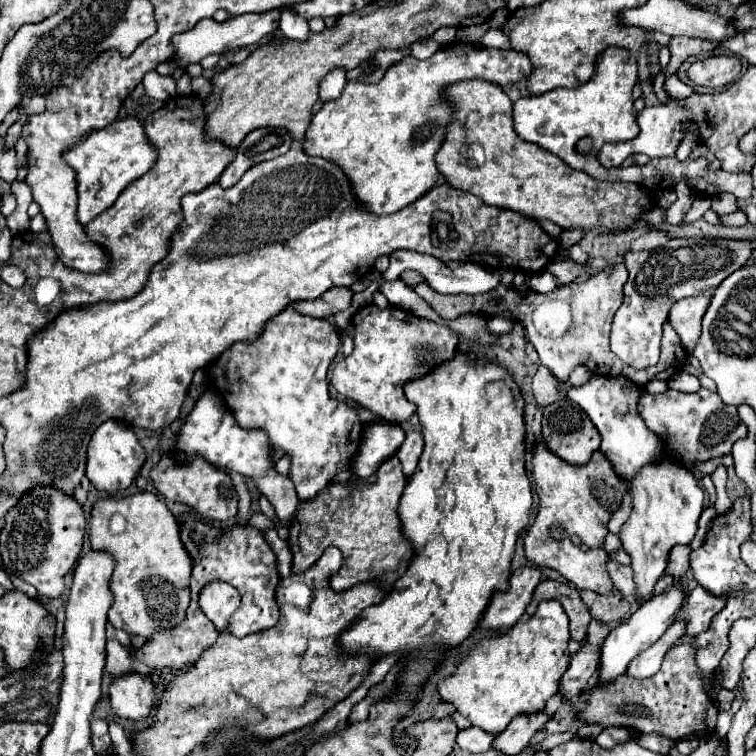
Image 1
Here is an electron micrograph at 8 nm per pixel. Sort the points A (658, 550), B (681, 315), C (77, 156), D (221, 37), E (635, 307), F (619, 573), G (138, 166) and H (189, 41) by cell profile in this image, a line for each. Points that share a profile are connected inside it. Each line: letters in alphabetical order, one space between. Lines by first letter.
A
B
C G
D H
E
F

